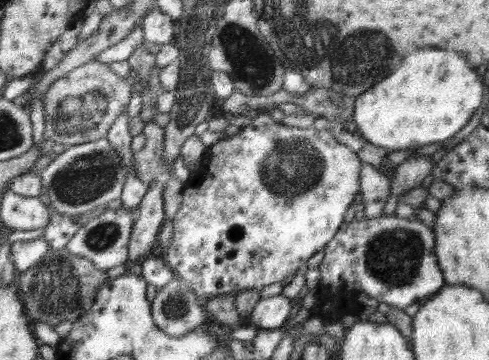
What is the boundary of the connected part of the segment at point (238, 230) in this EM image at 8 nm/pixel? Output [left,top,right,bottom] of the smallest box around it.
[162,109,360,301]

